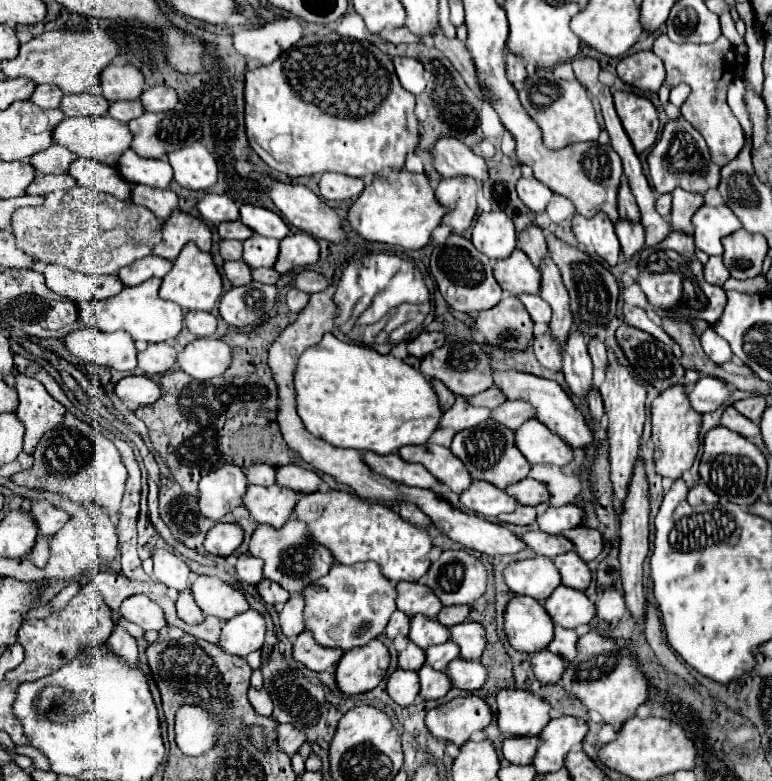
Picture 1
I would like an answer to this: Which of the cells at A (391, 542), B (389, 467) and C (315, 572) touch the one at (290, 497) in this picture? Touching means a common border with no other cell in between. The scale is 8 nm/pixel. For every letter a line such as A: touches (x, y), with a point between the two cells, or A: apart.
A: touches (295, 505)
B: apart
C: touches (275, 526)

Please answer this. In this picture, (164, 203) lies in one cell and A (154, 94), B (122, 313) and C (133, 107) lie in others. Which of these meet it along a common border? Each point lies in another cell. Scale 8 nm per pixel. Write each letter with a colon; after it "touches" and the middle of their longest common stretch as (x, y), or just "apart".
A: apart
B: apart
C: apart

